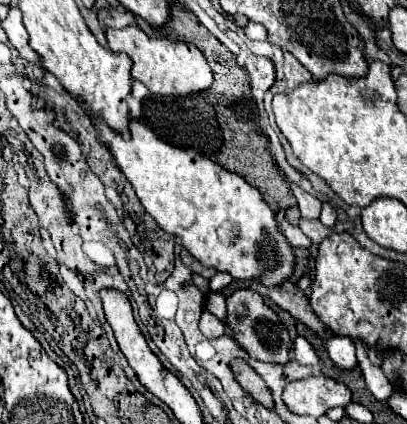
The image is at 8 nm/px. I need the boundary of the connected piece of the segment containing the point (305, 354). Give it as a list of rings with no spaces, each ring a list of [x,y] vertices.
[[[298,336],[294,340],[294,358],[300,362],[300,364],[306,364],[306,366],[314,366],[318,364],[318,356],[314,352],[314,348],[308,340],[303,336]]]

